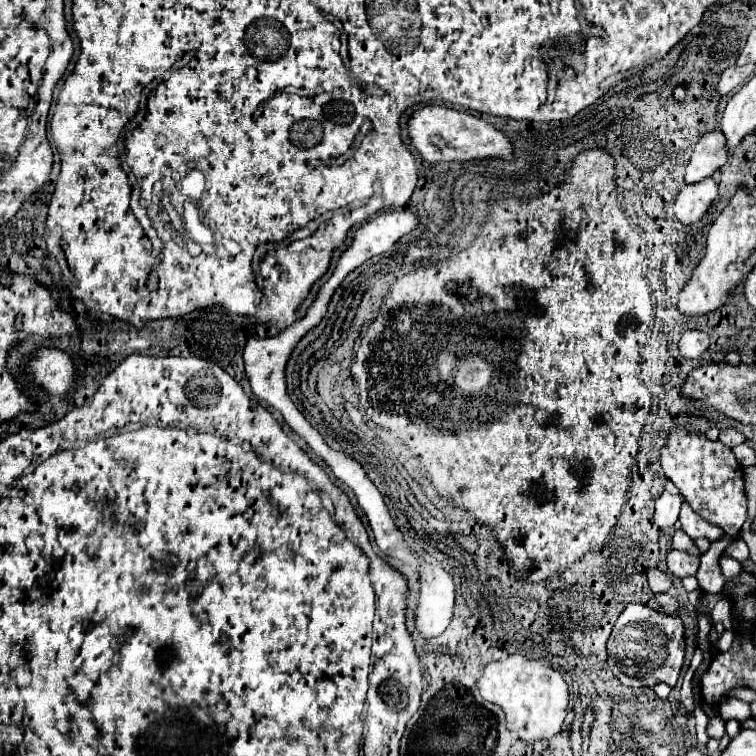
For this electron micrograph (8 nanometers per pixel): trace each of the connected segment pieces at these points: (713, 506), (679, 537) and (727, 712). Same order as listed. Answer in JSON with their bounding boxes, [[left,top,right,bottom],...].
[[660,425,748,535],[672,530,701,556],[719,697,751,722]]

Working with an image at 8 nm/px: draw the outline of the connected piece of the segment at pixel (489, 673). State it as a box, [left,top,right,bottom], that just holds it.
[478,655,568,741]

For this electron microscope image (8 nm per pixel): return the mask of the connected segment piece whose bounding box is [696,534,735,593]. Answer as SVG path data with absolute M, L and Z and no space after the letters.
M724 535L720 541L712 543L710 548L700 557L700 567L696 571L696 579L700 583L700 589L706 593L720 593L724 587L724 575L720 571L719 559L724 549L735 538Z

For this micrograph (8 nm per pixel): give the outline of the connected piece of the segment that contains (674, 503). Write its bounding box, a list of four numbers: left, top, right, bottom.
[654,493,682,529]

